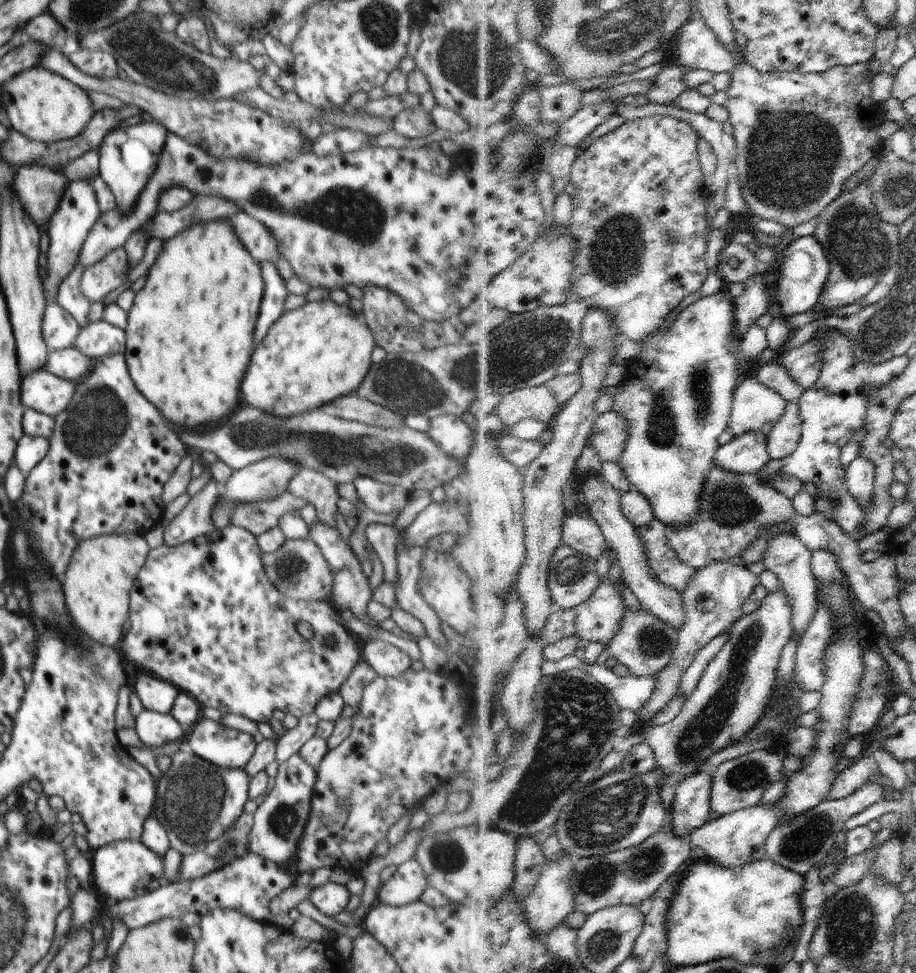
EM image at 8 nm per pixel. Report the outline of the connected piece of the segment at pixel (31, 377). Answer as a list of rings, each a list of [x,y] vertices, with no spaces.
[[[44,367],[21,378],[22,405],[40,413],[58,416],[66,410],[76,390],[76,383],[48,372]]]

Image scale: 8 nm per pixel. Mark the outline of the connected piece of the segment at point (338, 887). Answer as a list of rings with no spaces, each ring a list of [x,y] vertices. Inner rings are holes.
[[[328,882],[312,889],[309,899],[326,916],[333,917],[345,910],[350,896],[351,892],[348,890],[347,885]]]

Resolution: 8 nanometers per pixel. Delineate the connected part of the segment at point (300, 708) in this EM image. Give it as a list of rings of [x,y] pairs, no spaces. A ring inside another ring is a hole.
[[[233,524],[216,529],[212,534],[197,536],[194,540],[185,542],[180,546],[171,547],[164,544],[160,548],[150,549],[146,562],[138,572],[135,583],[130,589],[129,617],[131,624],[130,631],[122,640],[120,652],[122,652],[123,659],[134,662],[139,670],[144,668],[146,671],[153,671],[154,676],[172,683],[179,691],[190,694],[202,708],[217,708],[223,715],[234,713],[246,716],[255,723],[259,723],[269,722],[276,710],[293,714],[298,719],[301,716],[314,713],[316,704],[324,696],[328,696],[329,692],[339,694],[340,687],[350,676],[350,671],[362,660],[360,646],[356,644],[356,638],[354,638],[352,631],[344,628],[342,620],[338,620],[341,613],[330,600],[306,601],[284,596],[267,577],[262,562],[262,554],[263,552],[257,543],[257,537],[250,534],[248,530]],[[298,622],[308,622],[314,628],[314,636],[310,639],[302,637],[302,634],[296,629]],[[328,638],[333,642],[333,645],[328,644]]]

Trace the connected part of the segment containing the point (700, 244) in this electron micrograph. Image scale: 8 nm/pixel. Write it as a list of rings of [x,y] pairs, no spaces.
[[[657,114],[651,117],[645,117],[643,119],[634,119],[633,121],[628,121],[623,124],[621,127],[618,127],[615,131],[604,135],[603,137],[597,139],[587,150],[579,157],[579,159],[575,162],[573,173],[572,173],[572,182],[576,184],[577,191],[573,196],[573,216],[570,219],[570,230],[572,232],[572,236],[578,240],[578,260],[576,263],[576,273],[577,273],[577,287],[574,288],[574,294],[570,296],[570,298],[574,301],[578,300],[586,300],[590,307],[594,306],[594,308],[606,308],[608,312],[614,312],[614,320],[618,320],[618,327],[624,332],[624,337],[628,339],[634,340],[634,342],[645,343],[650,340],[650,338],[654,338],[654,334],[664,326],[664,322],[666,322],[666,318],[688,298],[691,294],[698,292],[698,290],[702,290],[702,286],[706,284],[706,280],[708,280],[708,274],[710,274],[710,267],[708,264],[708,260],[706,260],[706,254],[708,254],[708,244],[710,244],[710,234],[708,234],[708,230],[712,227],[712,221],[708,220],[708,204],[706,204],[706,196],[707,196],[707,188],[709,184],[709,176],[704,174],[704,166],[702,166],[702,162],[700,162],[700,134],[688,124],[684,120],[680,120],[680,118],[676,118],[676,116],[666,116]]]

